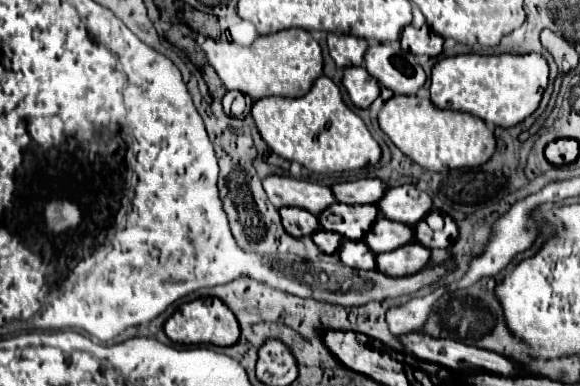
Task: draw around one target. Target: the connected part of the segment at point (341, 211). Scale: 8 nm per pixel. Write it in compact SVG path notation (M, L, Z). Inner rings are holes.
M335 203L319 213L319 225L325 231L339 233L349 241L359 241L365 237L369 225L377 219L377 205L345 205Z

